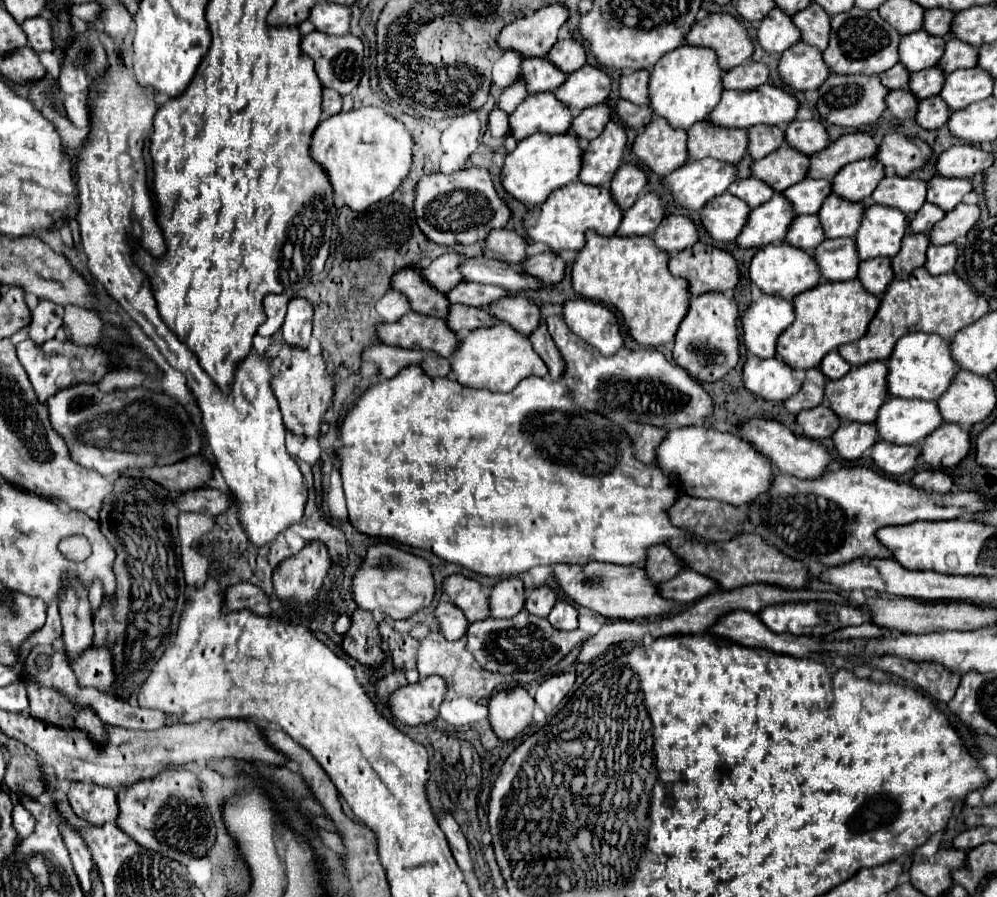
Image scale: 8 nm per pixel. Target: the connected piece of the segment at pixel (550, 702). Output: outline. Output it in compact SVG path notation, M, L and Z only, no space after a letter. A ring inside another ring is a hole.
M558 674L558 676L544 680L536 690L536 704L546 714L550 714L560 704L560 700L568 694L574 680L576 680L574 674Z

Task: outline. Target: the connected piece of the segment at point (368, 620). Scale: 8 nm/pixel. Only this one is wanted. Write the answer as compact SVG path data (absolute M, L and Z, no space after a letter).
M356 608L352 614L352 626L344 636L344 650L358 662L366 666L382 664L382 650L380 650L380 634L376 628L376 620L370 612Z

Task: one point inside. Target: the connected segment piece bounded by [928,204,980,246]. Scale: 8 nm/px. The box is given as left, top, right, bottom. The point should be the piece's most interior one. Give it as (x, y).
(963, 217)

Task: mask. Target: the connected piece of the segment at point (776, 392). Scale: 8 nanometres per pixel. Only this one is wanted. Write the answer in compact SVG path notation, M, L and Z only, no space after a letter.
M748 356L742 368L742 384L754 396L782 402L794 396L802 382L800 376L794 374L782 360L760 360L756 356Z

